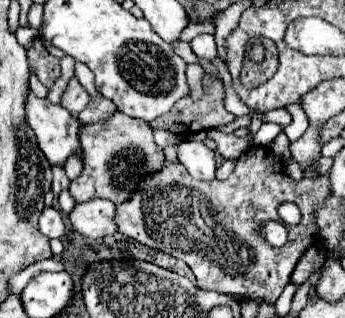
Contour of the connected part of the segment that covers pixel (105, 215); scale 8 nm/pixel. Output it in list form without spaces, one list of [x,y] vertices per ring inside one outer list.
[[[88,200],[84,204],[76,204],[72,214],[68,216],[72,226],[88,238],[106,238],[116,232],[116,206],[110,200]]]

